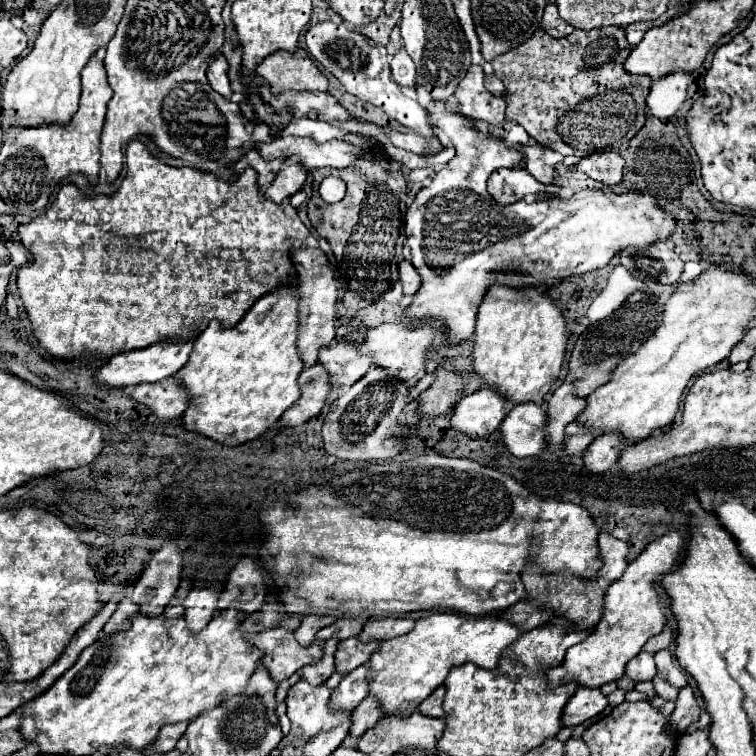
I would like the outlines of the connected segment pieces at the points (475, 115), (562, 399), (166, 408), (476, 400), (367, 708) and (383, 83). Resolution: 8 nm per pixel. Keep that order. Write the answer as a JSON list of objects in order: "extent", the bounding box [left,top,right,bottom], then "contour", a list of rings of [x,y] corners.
[{"extent":[454,66,506,124],"contour":[[[470,66],[464,80],[458,84],[454,92],[460,102],[460,112],[472,120],[484,120],[488,124],[502,124],[506,102],[504,98],[492,96],[484,88],[484,72],[482,66]]]},{"extent":[546,382,586,446],"contour":[[[564,382],[548,400],[548,424],[546,444],[560,446],[564,440],[566,424],[574,422],[576,416],[586,408],[586,400],[572,394],[572,382]]]},{"extent":[130,376,188,420],"contour":[[[172,376],[160,380],[158,384],[138,384],[132,388],[130,396],[132,400],[150,408],[162,420],[180,418],[188,404],[186,390]]]},{"extent":[452,388,506,438],"contour":[[[484,388],[470,396],[464,396],[452,410],[452,430],[470,438],[486,438],[500,428],[506,416],[504,404],[506,398],[502,398],[492,388]]]},{"extent":[350,696,382,738],"contour":[[[368,696],[368,698],[364,698],[364,700],[360,702],[360,706],[358,706],[358,708],[354,708],[354,710],[352,710],[352,714],[350,714],[350,716],[352,716],[350,736],[360,738],[368,728],[372,728],[372,726],[380,720],[382,712],[380,712],[380,708],[378,708],[376,698]]]},{"extent":[306,22,436,140],"contour":[[[318,22],[318,24],[312,24],[306,32],[306,50],[310,52],[310,56],[314,60],[318,60],[330,74],[334,74],[342,82],[346,92],[350,92],[352,96],[356,96],[364,102],[370,102],[370,104],[382,108],[390,118],[394,118],[400,124],[404,124],[406,128],[422,134],[424,138],[428,138],[428,140],[436,138],[428,112],[416,100],[406,98],[400,92],[400,86],[396,82],[392,82],[388,54],[386,54],[384,46],[372,46],[366,36],[346,30],[344,24]]]}]

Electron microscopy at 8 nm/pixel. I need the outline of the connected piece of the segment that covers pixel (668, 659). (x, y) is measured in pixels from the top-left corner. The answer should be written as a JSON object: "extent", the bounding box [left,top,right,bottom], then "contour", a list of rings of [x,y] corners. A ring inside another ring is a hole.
{"extent":[654,648,688,688],"contour":[[[670,648],[666,650],[660,650],[658,654],[654,654],[654,660],[656,660],[656,668],[658,668],[658,676],[666,682],[670,682],[672,686],[676,688],[684,688],[688,684],[688,678],[686,678],[686,672],[680,668],[680,664],[676,662],[674,654]]]}

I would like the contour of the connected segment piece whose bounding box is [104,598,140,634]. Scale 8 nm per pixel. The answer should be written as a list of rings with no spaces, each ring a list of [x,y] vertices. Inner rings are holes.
[[[122,598],[118,602],[116,612],[110,616],[110,620],[104,626],[104,634],[114,634],[120,632],[122,628],[130,628],[130,620],[134,614],[138,614],[140,608],[130,600],[130,598]]]

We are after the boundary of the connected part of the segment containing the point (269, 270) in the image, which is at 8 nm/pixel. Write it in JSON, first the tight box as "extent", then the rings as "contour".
{"extent":[18,140,308,360],"contour":[[[136,140],[128,144],[128,174],[122,180],[120,190],[112,194],[110,200],[108,196],[84,198],[76,186],[66,184],[60,188],[56,200],[46,208],[46,212],[42,216],[36,216],[30,224],[20,226],[18,234],[22,244],[32,254],[32,264],[28,268],[18,270],[18,292],[24,302],[24,310],[30,318],[32,334],[50,356],[58,360],[74,360],[82,354],[94,354],[96,358],[112,358],[114,354],[148,348],[150,344],[162,340],[190,340],[190,336],[202,334],[210,320],[218,320],[222,328],[232,328],[252,308],[254,300],[266,296],[266,292],[272,292],[280,284],[286,284],[290,276],[296,276],[296,270],[290,262],[290,250],[306,246],[308,228],[302,224],[288,200],[284,200],[282,204],[274,204],[272,200],[266,200],[260,194],[260,188],[256,184],[256,172],[252,168],[246,168],[234,184],[220,182],[220,178],[216,178],[214,174],[204,174],[192,168],[166,166],[158,158],[154,158],[142,142]]]}

